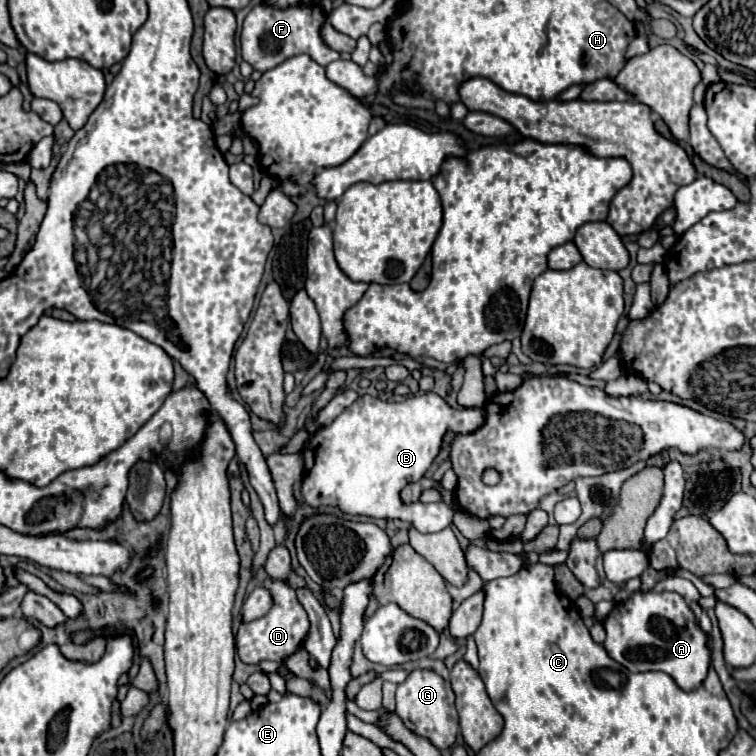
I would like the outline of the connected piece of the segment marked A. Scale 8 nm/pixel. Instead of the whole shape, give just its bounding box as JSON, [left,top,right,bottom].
[604,591,710,691]

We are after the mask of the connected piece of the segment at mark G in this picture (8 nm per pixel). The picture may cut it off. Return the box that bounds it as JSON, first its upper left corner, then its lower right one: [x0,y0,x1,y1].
[396,669,458,749]

